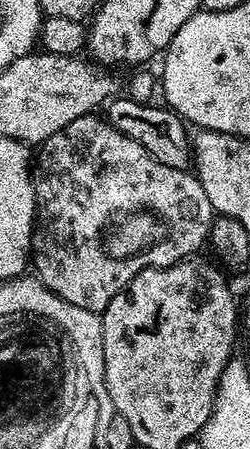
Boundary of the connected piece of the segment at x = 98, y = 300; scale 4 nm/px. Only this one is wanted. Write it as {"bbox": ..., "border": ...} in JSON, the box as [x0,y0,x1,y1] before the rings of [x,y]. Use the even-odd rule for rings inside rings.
{"bbox":[31,114,215,314],"border":[[[90,114],[75,118],[75,122],[67,122],[63,130],[51,134],[51,138],[47,138],[36,149],[35,163],[31,168],[33,193],[37,199],[31,249],[31,264],[34,269],[37,267],[36,279],[64,303],[98,314],[104,312],[111,298],[124,292],[125,287],[145,268],[169,268],[192,257],[196,253],[193,251],[210,239],[210,228],[215,219],[213,206],[192,171],[164,165],[149,150],[139,146],[135,138],[127,138],[127,134],[111,126],[108,119],[101,117],[100,120],[99,117],[100,115]],[[116,200],[125,200],[125,212],[135,212],[139,206],[145,206],[149,214],[160,218],[164,229],[172,233],[171,245],[150,246],[142,259],[132,260],[132,263],[106,260],[102,256],[99,240],[105,225],[114,219],[115,209],[109,204]]]}

